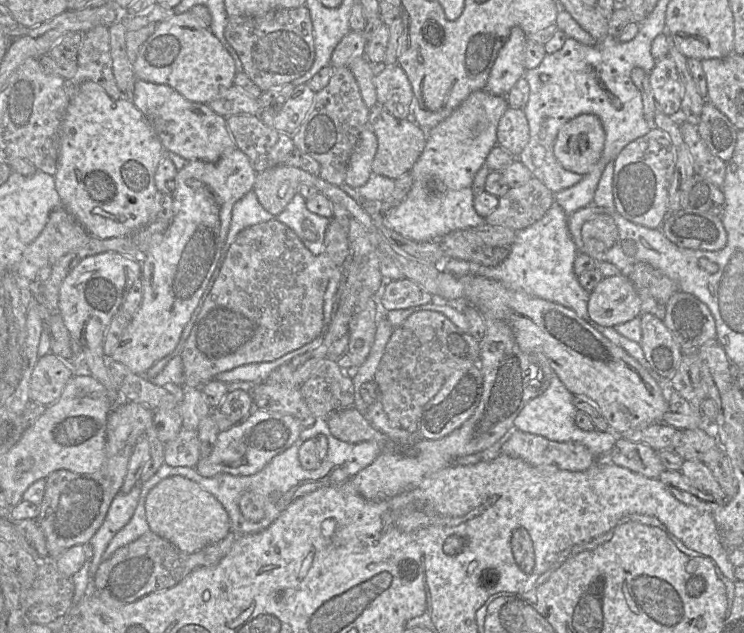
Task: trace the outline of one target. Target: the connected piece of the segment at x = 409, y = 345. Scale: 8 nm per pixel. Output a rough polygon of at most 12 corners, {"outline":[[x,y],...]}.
{"outline":[[436,311],[396,328],[384,411],[418,433],[424,406],[480,342]]}

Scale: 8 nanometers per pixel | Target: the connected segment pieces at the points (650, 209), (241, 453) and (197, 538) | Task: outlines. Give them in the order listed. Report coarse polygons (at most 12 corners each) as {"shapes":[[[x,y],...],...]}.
{"shapes":[[[652,128],[613,160],[616,210],[659,229],[676,152]],[[254,409],[220,431],[196,470],[253,475],[291,447],[302,426]],[[171,476],[145,499],[149,531],[185,553],[224,539],[223,505]]]}

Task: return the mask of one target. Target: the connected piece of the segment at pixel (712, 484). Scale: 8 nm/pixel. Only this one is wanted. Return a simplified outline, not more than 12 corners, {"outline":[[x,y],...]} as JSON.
{"outline":[[685,460],[680,472],[705,495],[723,503],[725,493],[710,469]]}

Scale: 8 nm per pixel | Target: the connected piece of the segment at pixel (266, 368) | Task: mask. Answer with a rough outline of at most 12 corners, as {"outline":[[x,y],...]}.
{"outline":[[324,335],[272,362],[219,373],[215,380],[259,383],[275,369],[319,347]]}

